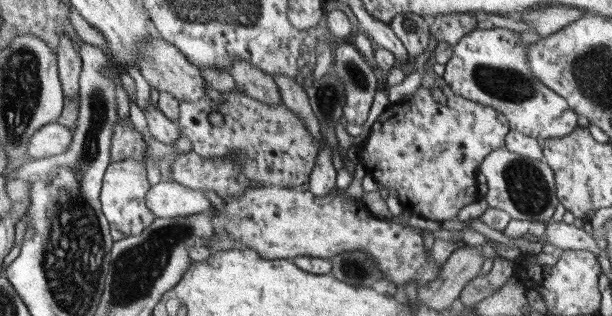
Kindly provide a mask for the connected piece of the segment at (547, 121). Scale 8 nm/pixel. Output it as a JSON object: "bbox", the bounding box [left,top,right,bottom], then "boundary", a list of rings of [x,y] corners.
{"bbox":[443,28,577,142],"boundary":[[[475,28],[453,46],[453,56],[445,64],[443,82],[457,96],[501,112],[509,122],[509,130],[517,130],[539,142],[545,138],[563,138],[577,128],[577,114],[569,108],[563,96],[551,92],[531,74],[527,62],[529,46],[519,44],[519,40],[519,32],[505,28]]]}

